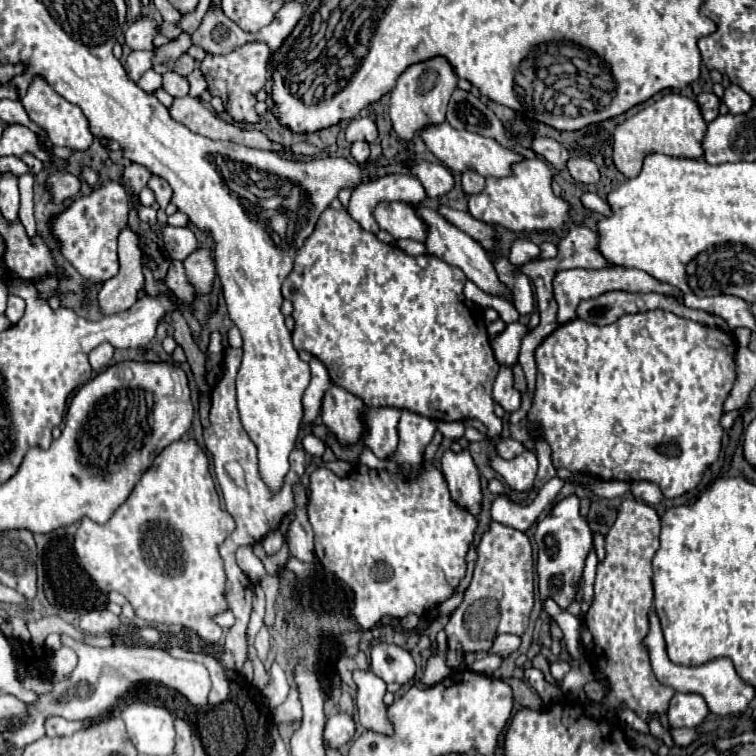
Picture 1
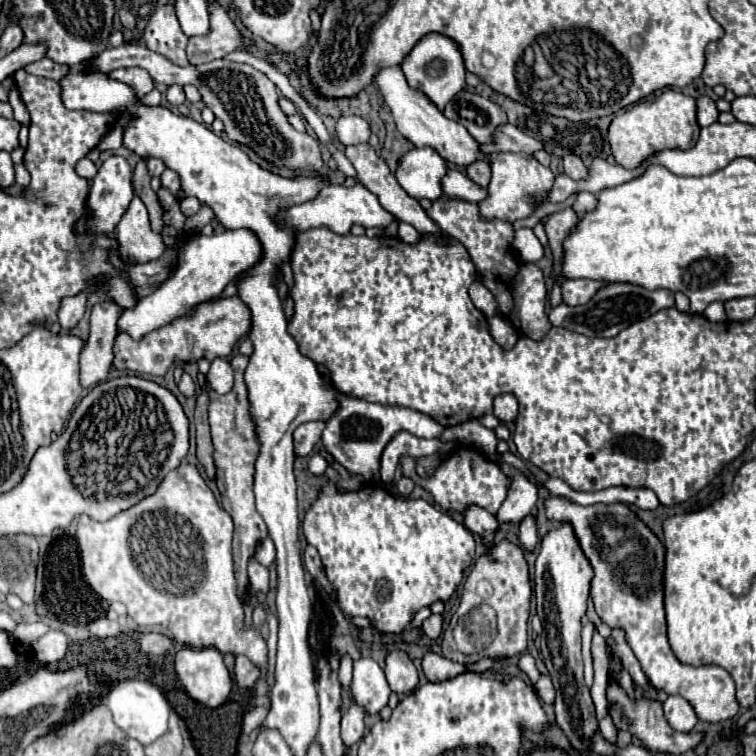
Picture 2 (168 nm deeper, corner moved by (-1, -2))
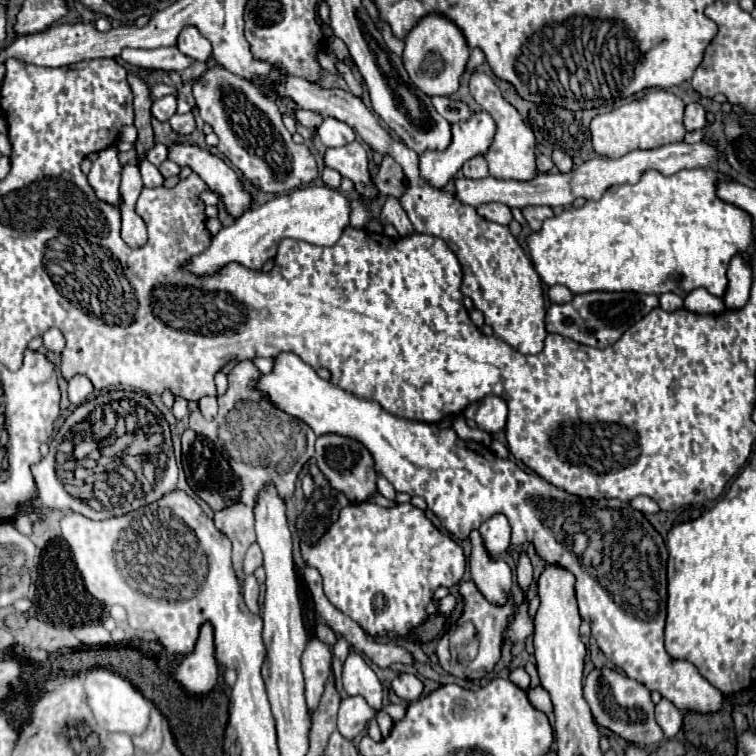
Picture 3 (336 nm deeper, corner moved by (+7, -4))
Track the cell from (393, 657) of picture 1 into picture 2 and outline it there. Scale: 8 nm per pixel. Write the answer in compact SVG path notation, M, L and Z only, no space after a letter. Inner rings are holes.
M390 650L384 666L386 680L394 692L410 694L418 686L418 670L412 664L410 656L402 650Z

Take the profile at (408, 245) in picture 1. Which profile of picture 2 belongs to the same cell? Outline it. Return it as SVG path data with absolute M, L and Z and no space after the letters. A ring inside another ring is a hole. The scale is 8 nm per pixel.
M400 222L400 224L398 224L398 236L400 236L400 240L406 242L406 244L414 244L414 242L420 240L420 234L418 234L416 228L410 226L408 222Z

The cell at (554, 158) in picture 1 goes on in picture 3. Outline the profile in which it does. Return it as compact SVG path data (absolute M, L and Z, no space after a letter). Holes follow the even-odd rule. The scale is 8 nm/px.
M472 110L470 120L462 120L458 124L452 124L452 142L446 150L440 152L426 150L420 156L420 174L424 180L428 180L432 186L442 188L446 186L446 182L462 168L462 164L478 154L486 154L486 150L490 148L494 138L494 120L490 118L488 112L484 110Z

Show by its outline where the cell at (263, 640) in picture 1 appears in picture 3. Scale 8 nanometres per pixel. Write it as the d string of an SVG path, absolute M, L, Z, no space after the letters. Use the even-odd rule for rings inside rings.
M248 574L248 576L244 578L242 588L244 588L244 600L246 600L250 612L256 614L260 608L258 608L258 582L256 582L254 574Z

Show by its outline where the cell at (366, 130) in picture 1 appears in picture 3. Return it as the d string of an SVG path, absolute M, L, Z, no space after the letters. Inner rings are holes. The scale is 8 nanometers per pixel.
M326 118L322 122L322 126L318 128L318 136L320 136L324 146L344 146L344 144L354 142L356 132L346 122L340 122L340 120L334 120L334 118Z

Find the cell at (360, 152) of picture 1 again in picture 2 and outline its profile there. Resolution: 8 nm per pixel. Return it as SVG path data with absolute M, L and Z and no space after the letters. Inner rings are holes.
M370 144L348 146L348 148L346 148L346 158L354 164L354 168L356 168L356 172L358 172L358 180L360 180L370 192L374 192L374 194L378 196L380 204L382 204L388 212L392 212L398 220L412 224L422 236L436 236L438 244L444 244L444 246L446 246L446 244L452 242L452 236L450 236L450 234L446 234L444 230L438 230L438 226L434 226L434 222L430 222L430 216L428 216L426 210L418 204L418 200L412 198L412 196L408 196L408 194L400 188L400 184L396 182L394 174L392 174L390 168L386 166L386 162L376 156L376 152L374 152L374 148L372 148Z

